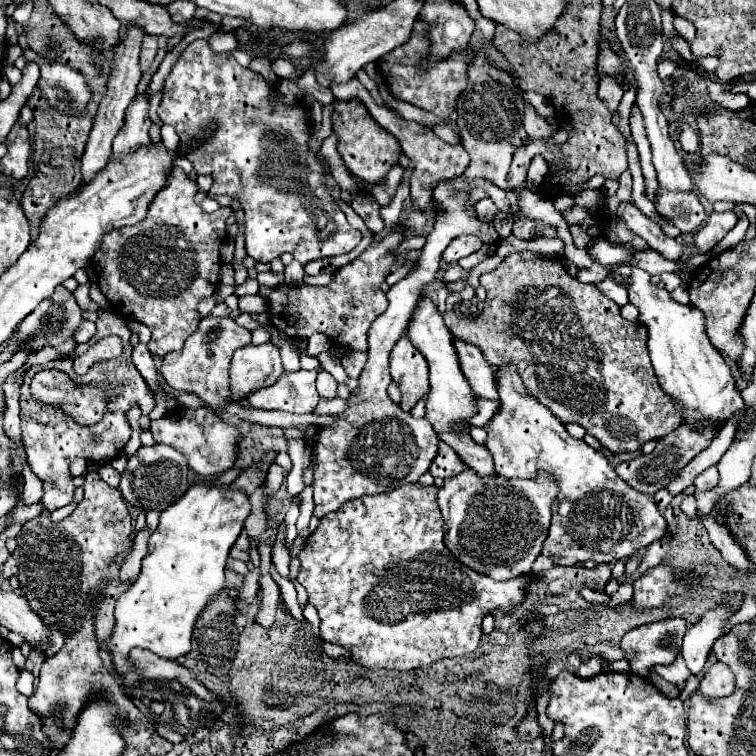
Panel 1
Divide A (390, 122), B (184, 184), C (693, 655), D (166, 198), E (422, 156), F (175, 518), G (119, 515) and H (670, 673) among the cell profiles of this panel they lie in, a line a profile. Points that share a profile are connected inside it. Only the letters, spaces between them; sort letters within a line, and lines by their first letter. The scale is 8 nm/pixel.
A E
B D
C
F
G
H

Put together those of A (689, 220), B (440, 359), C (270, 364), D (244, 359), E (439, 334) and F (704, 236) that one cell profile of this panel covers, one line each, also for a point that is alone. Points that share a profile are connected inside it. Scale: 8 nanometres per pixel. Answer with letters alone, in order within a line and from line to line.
A
B E
C D
F

